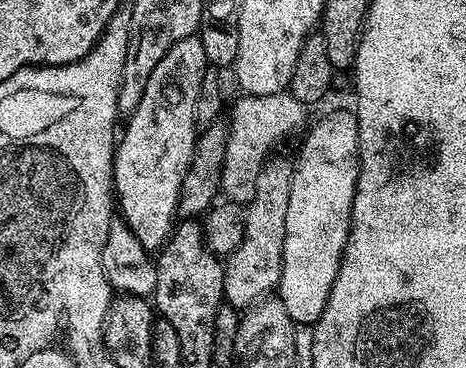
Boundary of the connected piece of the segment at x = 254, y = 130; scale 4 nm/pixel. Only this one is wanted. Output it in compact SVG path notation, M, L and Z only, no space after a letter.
M288 90L265 96L244 94L239 98L241 100L232 108L232 120L230 119L226 142L226 162L222 166L220 190L225 201L246 206L256 196L258 174L265 168L269 157L273 155L271 152L275 150L276 143L286 139L287 136L294 135L296 131L299 133L305 127L306 105L298 102L298 98L294 98Z

